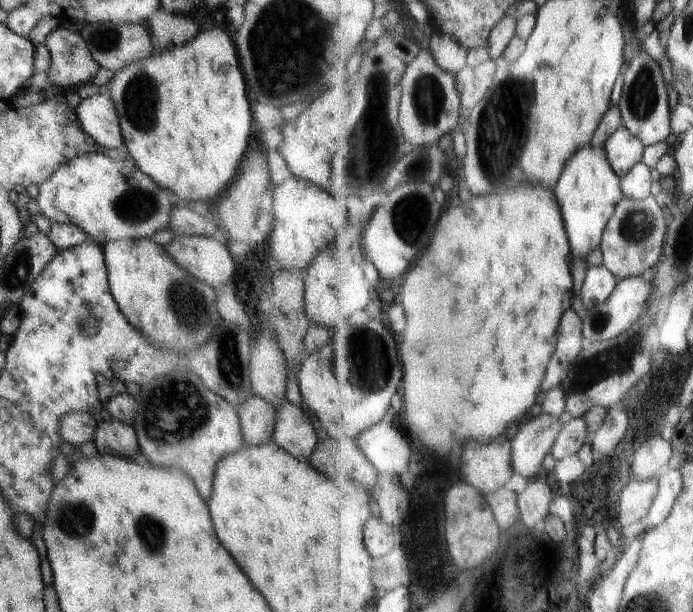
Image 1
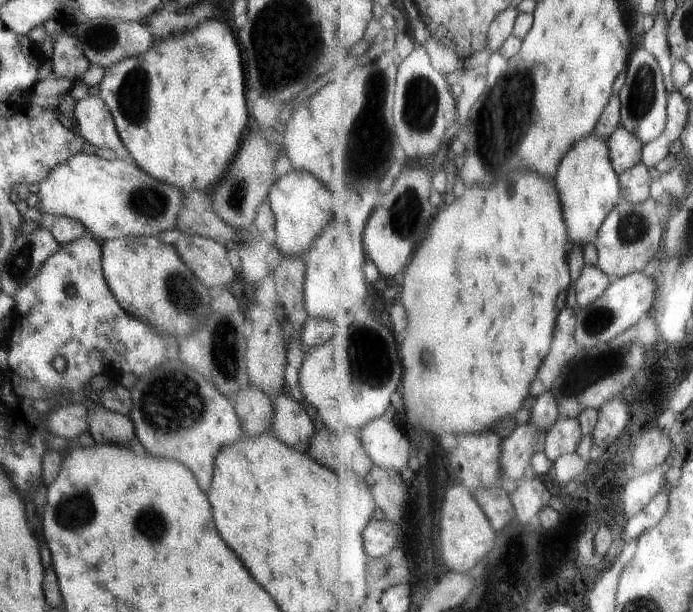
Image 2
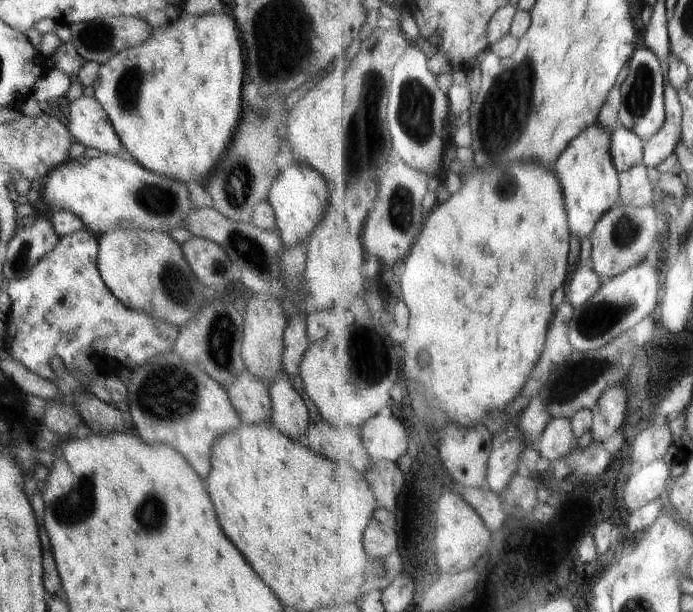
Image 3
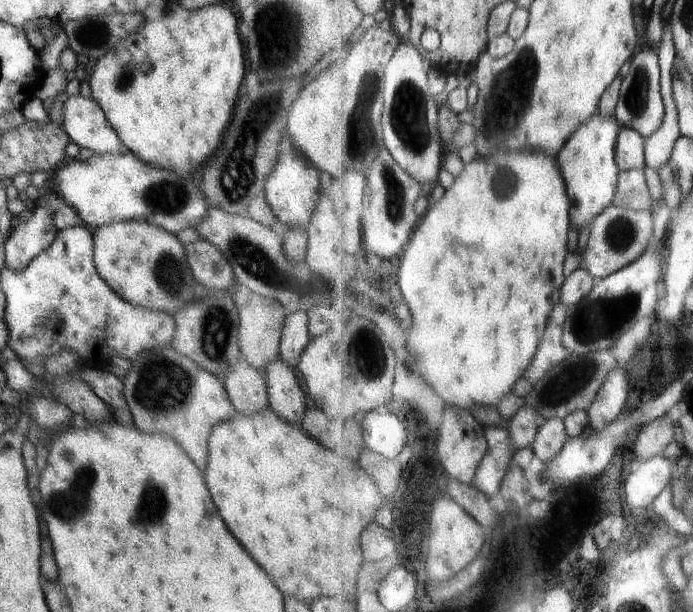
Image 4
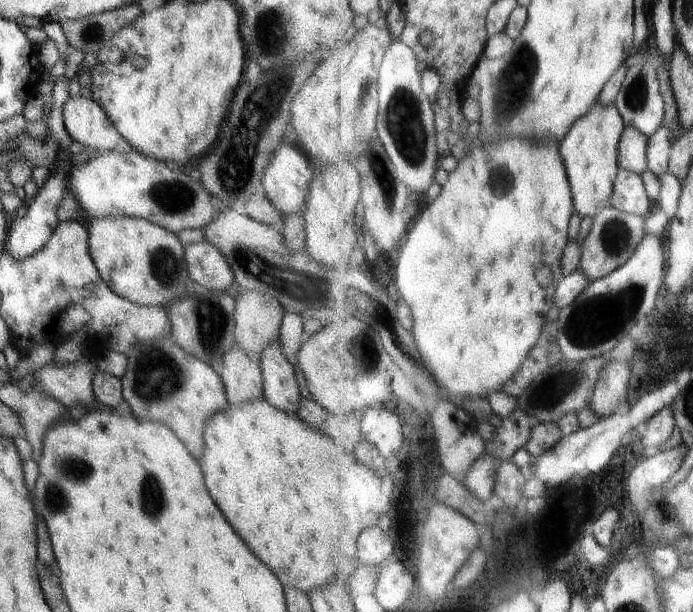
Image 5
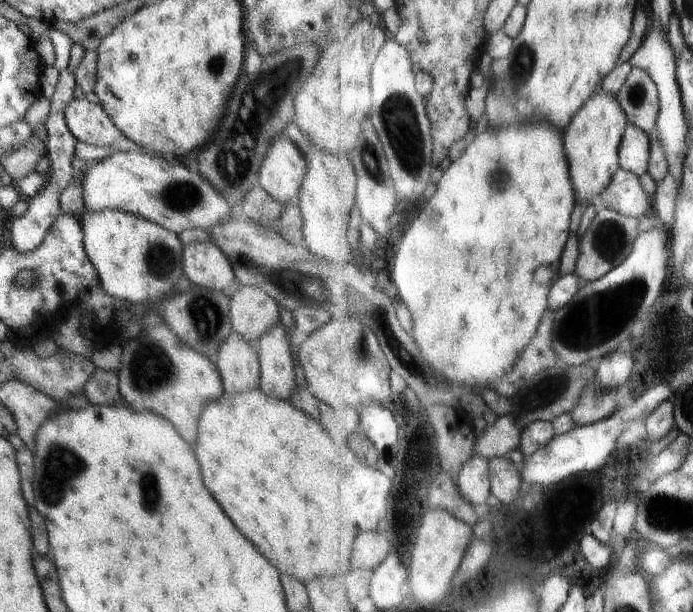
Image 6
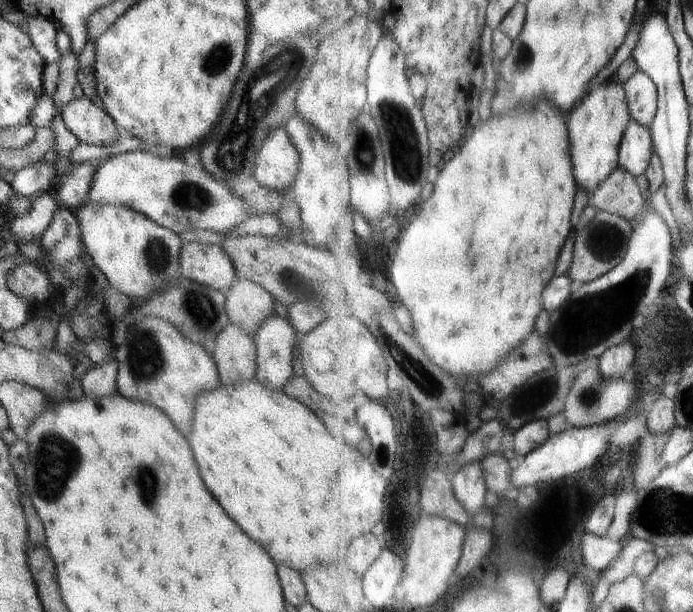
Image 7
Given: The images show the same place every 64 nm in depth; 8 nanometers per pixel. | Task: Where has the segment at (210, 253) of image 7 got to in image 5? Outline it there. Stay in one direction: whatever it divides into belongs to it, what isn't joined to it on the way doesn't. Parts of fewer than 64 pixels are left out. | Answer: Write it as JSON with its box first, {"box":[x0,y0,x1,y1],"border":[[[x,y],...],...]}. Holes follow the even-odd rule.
{"box":[183,239,236,291],"border":[[[203,239],[186,245],[183,249],[186,268],[193,281],[208,291],[235,291],[236,282],[232,269],[224,255],[213,244]]]}

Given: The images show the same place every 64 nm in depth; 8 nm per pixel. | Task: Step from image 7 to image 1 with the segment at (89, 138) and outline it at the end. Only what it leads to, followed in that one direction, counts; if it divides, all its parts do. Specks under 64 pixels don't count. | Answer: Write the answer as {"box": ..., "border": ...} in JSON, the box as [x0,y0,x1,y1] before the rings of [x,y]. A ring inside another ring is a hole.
{"box":[76,94,127,158],"border":[[[96,94],[83,99],[76,108],[79,123],[95,144],[117,150],[122,158],[127,151],[115,104],[110,95]]]}

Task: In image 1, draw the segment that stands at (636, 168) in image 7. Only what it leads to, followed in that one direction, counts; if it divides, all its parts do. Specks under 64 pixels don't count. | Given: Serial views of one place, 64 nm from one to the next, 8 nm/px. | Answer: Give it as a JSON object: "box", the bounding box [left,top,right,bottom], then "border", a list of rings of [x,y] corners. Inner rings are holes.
{"box":[605,124,645,179],"border":[[[624,124],[605,146],[610,164],[623,179],[645,159],[645,144]]]}

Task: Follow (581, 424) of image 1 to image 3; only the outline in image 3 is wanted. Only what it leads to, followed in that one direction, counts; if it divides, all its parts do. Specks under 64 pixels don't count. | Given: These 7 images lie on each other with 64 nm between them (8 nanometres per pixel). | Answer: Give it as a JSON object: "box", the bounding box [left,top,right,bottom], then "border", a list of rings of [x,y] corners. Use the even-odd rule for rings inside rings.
{"box":[537,417,578,463],"border":[[[562,417],[554,419],[544,431],[541,444],[537,448],[541,456],[551,463],[557,458],[569,456],[576,450],[578,438],[574,432],[571,419]]]}

